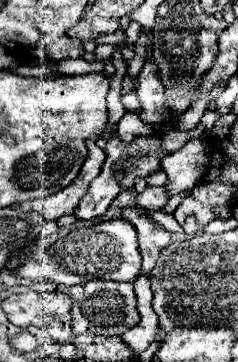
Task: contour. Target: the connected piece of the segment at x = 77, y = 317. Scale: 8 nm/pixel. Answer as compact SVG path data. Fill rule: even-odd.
M86 282L82 286L64 288L64 292L72 298L72 314L74 314L74 332L96 332L102 336L122 336L130 328L130 320L122 320L122 314L136 312L136 294L132 284L124 282ZM112 314L116 314L112 318Z

